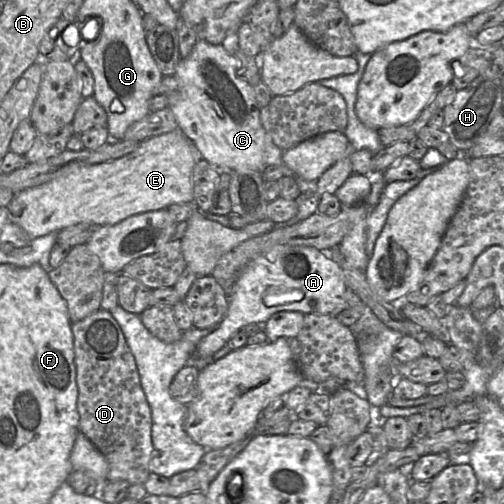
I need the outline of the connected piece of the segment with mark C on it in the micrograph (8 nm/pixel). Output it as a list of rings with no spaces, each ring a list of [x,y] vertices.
[[[197,40],[191,54],[181,59],[173,75],[178,89],[169,94],[168,108],[174,113],[178,128],[194,143],[201,158],[220,171],[248,173],[263,172],[266,168],[264,157],[265,130],[260,121],[260,109],[254,87],[238,75],[237,59],[223,44],[211,44]]]

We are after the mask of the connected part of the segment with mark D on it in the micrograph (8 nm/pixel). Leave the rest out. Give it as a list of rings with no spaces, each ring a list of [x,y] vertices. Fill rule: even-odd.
[[[101,308],[82,320],[71,323],[71,329],[78,388],[79,432],[83,433],[106,459],[109,466],[107,482],[127,480],[131,485],[144,484],[150,475],[149,464],[154,450],[151,409],[125,336],[111,312]]]

